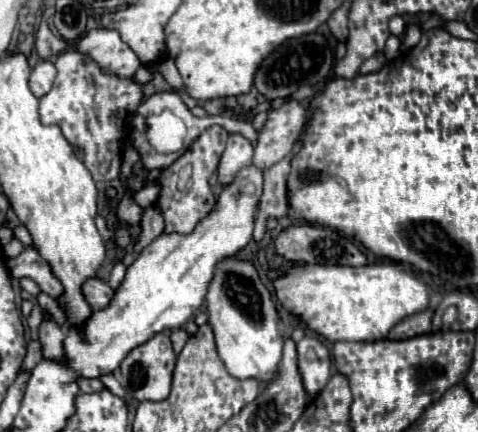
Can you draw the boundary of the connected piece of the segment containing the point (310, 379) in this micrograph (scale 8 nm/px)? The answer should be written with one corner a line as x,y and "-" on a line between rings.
307,334
301,342
297,342
297,358
305,390
311,396
317,396
331,376
329,348
317,336

